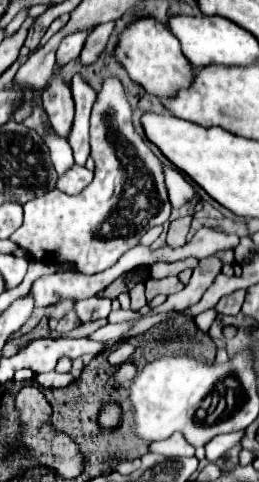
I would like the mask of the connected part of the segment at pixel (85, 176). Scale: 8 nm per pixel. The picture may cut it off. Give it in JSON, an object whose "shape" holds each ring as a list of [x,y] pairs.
{"shape":[[[74,165],[64,177],[60,177],[56,183],[56,188],[64,193],[70,193],[70,195],[76,195],[80,193],[86,185],[90,185],[90,181],[94,179],[94,173],[88,171],[86,167],[78,167]]]}

